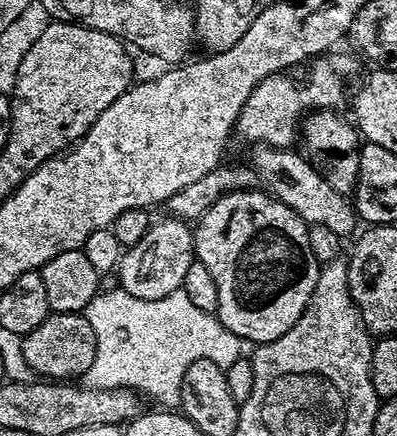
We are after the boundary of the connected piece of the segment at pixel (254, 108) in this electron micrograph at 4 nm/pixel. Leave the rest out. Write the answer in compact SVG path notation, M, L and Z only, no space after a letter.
M330 52L313 59L307 82L293 82L290 76L281 73L268 76L256 84L238 117L237 137L242 137L249 144L290 148L299 141L302 119L307 114L316 110L337 111L342 108L338 106L345 102L347 105L346 77L353 72L354 62L348 55L338 53Z

